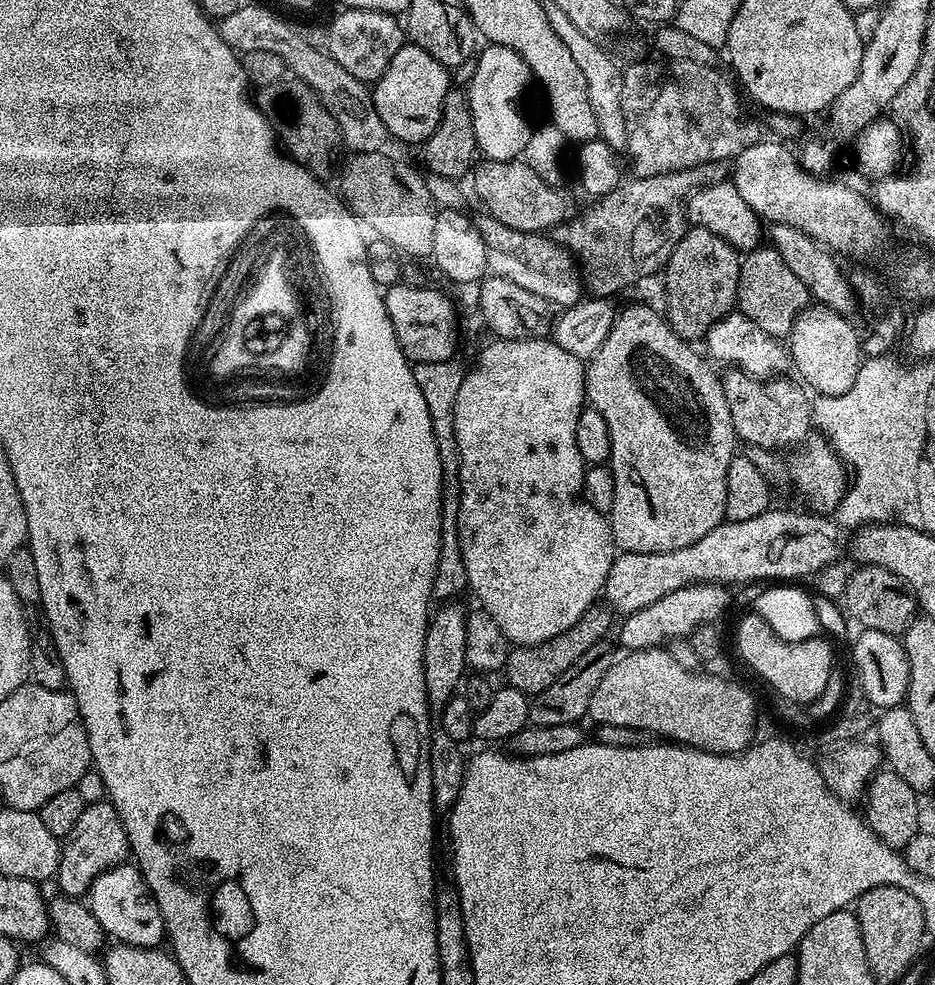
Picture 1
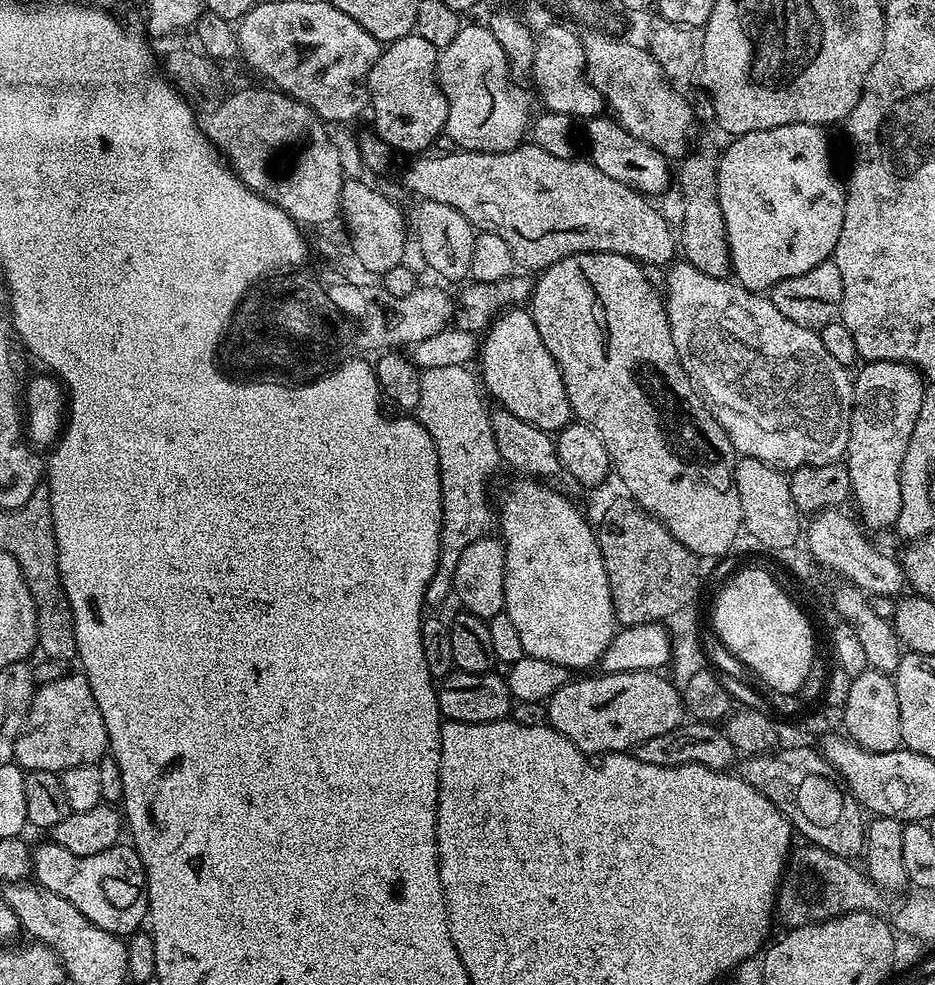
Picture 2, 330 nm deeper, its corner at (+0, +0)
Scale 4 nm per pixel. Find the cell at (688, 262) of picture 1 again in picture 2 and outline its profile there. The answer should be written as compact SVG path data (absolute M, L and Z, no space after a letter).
M693 147L688 155L679 161L674 172L674 180L680 183L680 200L684 203L684 209L680 212L680 228L678 224L678 248L683 259L694 265L702 274L707 276L727 277L732 272L732 259L730 258L730 246L726 234L726 218L722 218L722 206L718 202L718 178L716 171L720 165L720 157L717 149Z

